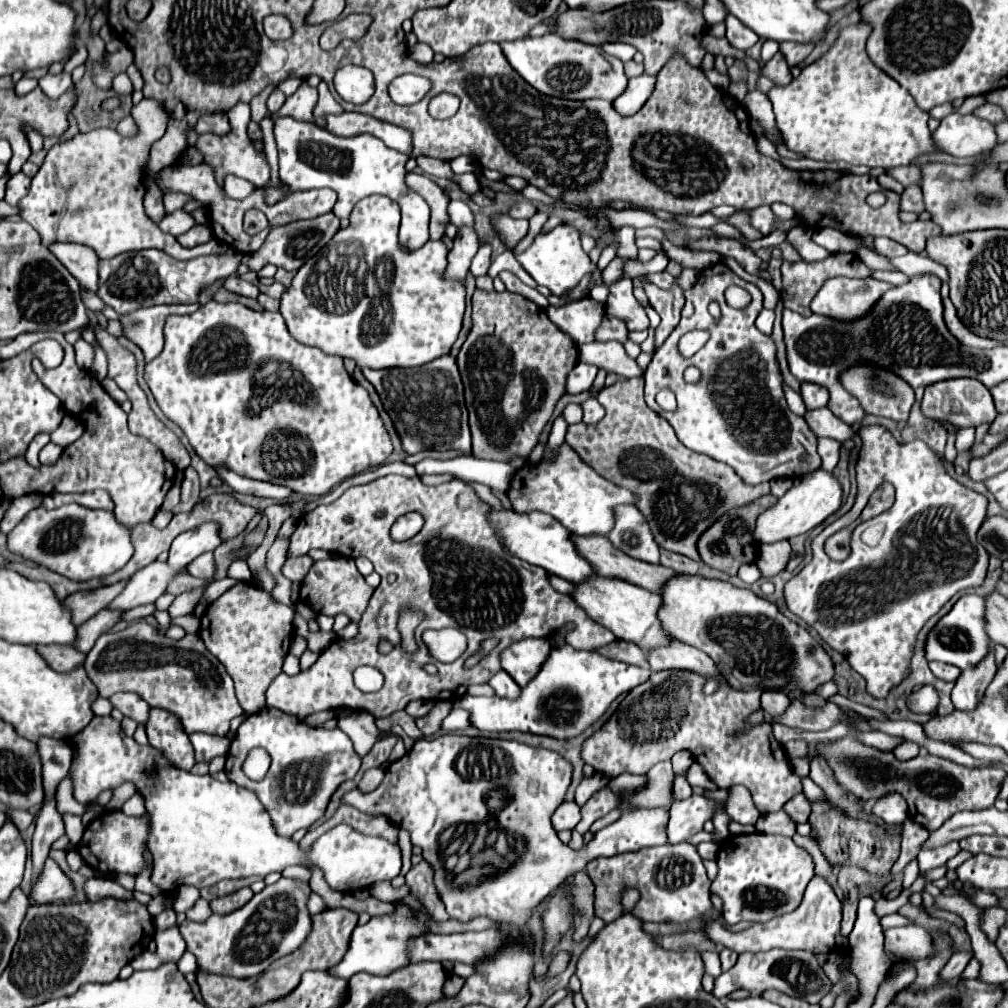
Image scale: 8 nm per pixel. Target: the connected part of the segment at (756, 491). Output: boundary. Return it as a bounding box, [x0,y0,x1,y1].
[565,376,769,560]

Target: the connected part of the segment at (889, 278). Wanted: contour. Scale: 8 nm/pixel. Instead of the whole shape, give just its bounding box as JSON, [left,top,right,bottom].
[872,270,909,285]

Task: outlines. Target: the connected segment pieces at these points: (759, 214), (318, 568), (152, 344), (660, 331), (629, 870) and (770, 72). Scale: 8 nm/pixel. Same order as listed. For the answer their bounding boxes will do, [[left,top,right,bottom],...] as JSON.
[[747,206,773,234],[299,558,373,622],[119,304,199,362],[643,282,683,350],[585,842,713,924],[761,52,793,86]]

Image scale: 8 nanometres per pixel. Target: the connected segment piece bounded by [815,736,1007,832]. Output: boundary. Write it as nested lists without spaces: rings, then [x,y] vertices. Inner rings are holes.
[[[853,736],[841,738],[835,744],[817,744],[815,750],[829,764],[837,782],[845,790],[859,794],[859,798],[867,800],[869,804],[889,792],[899,792],[909,804],[909,818],[919,822],[929,832],[937,830],[955,812],[991,808],[997,800],[1003,780],[1007,778],[1007,772],[1001,766],[967,768],[931,754],[919,754],[907,762],[899,762],[893,752],[881,752],[863,746]]]

